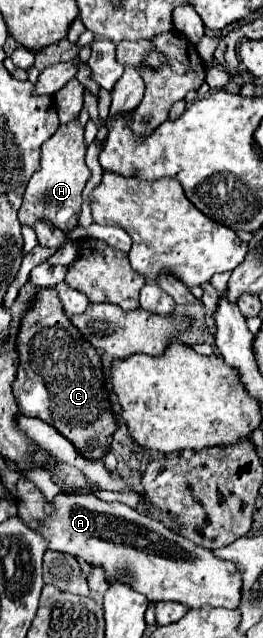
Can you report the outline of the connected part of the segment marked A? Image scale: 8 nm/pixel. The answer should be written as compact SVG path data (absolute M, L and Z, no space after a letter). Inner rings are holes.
M20 477L16 483L16 507L18 517L34 531L38 531L48 541L50 551L68 553L76 559L82 559L90 565L100 565L106 579L130 583L138 593L142 593L150 603L158 601L179 602L186 607L230 607L236 609L240 605L240 587L242 579L232 561L222 561L212 555L212 551L194 545L190 539L180 537L178 533L172 533L162 523L138 513L136 509L124 505L124 503L106 503L100 501L94 495L78 495L78 493L58 493L54 499L46 499L44 493L26 477ZM46 507L52 507L52 513L46 515Z

